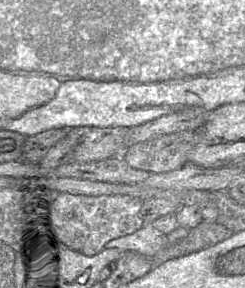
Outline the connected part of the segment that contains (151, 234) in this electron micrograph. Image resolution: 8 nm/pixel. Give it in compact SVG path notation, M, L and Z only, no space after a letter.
M144 224L139 230L106 243L106 249L131 251L148 258L154 257L168 245L167 234L163 234L150 224Z

